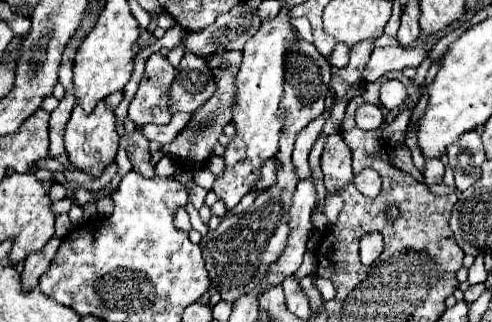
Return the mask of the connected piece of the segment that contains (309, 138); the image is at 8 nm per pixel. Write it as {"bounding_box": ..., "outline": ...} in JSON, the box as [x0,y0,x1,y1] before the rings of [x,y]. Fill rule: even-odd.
{"bounding_box":[293,109,331,179],"outline":[[[325,109],[317,119],[313,119],[301,133],[299,137],[295,139],[295,149],[293,149],[293,159],[295,159],[295,167],[299,171],[299,179],[303,179],[303,175],[307,175],[309,169],[309,163],[307,163],[307,157],[311,153],[311,147],[315,143],[315,139],[319,137],[319,133],[323,131],[323,125],[325,121],[329,119],[331,115],[331,109]]]}

